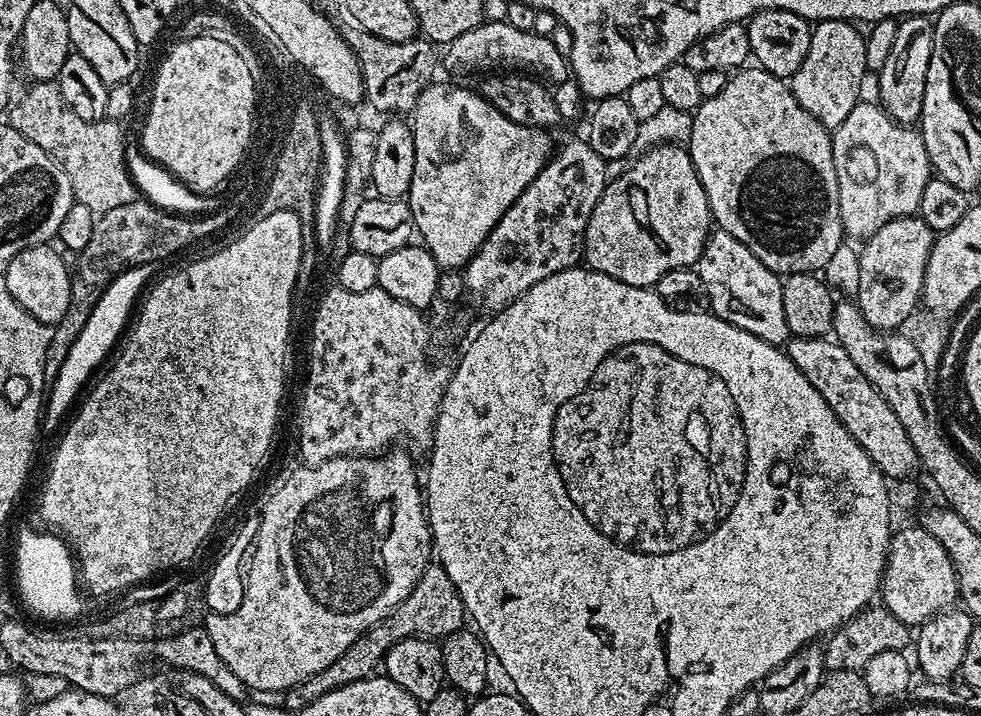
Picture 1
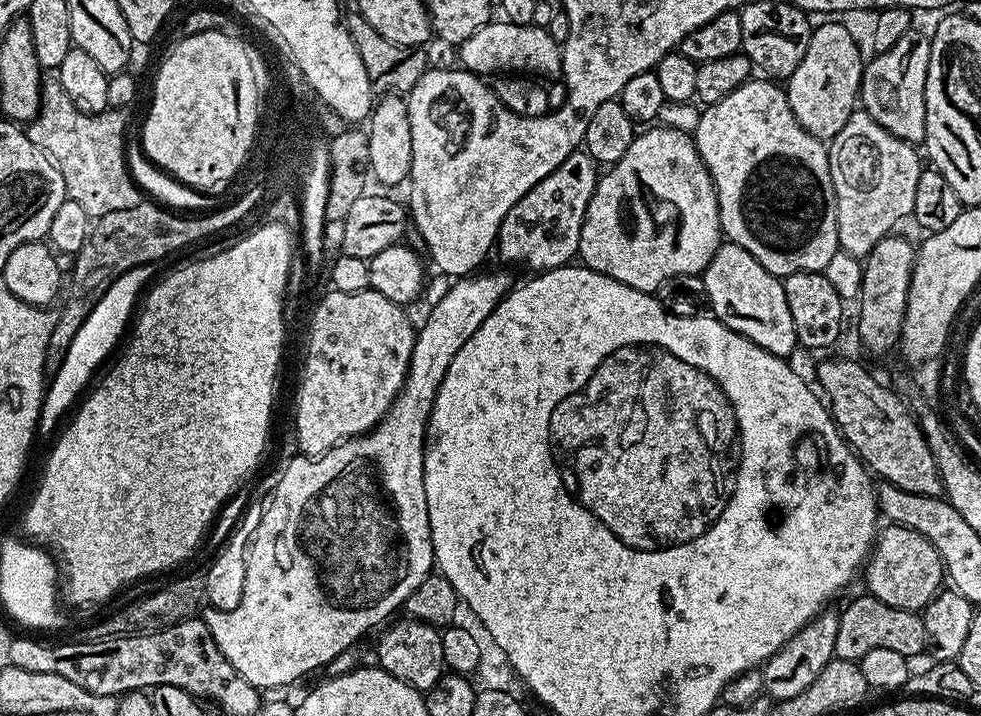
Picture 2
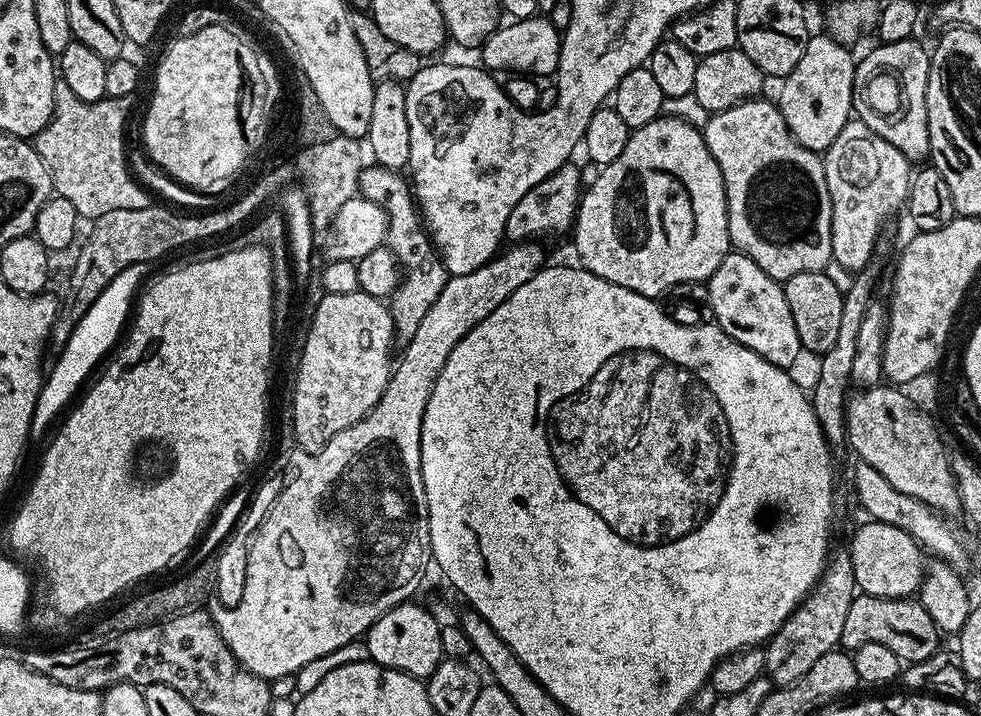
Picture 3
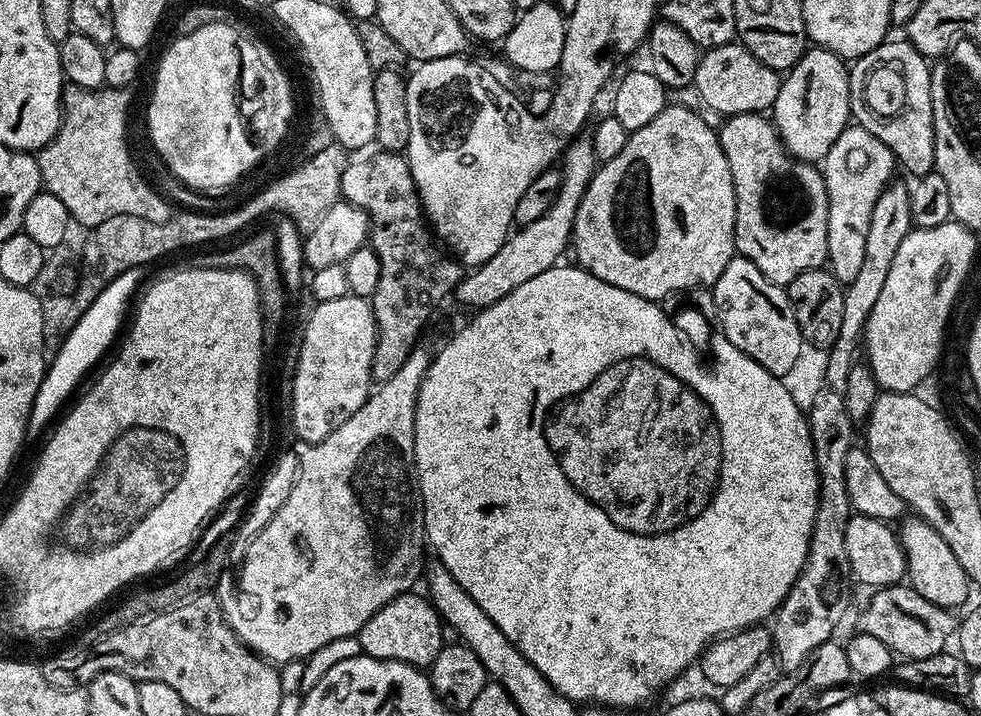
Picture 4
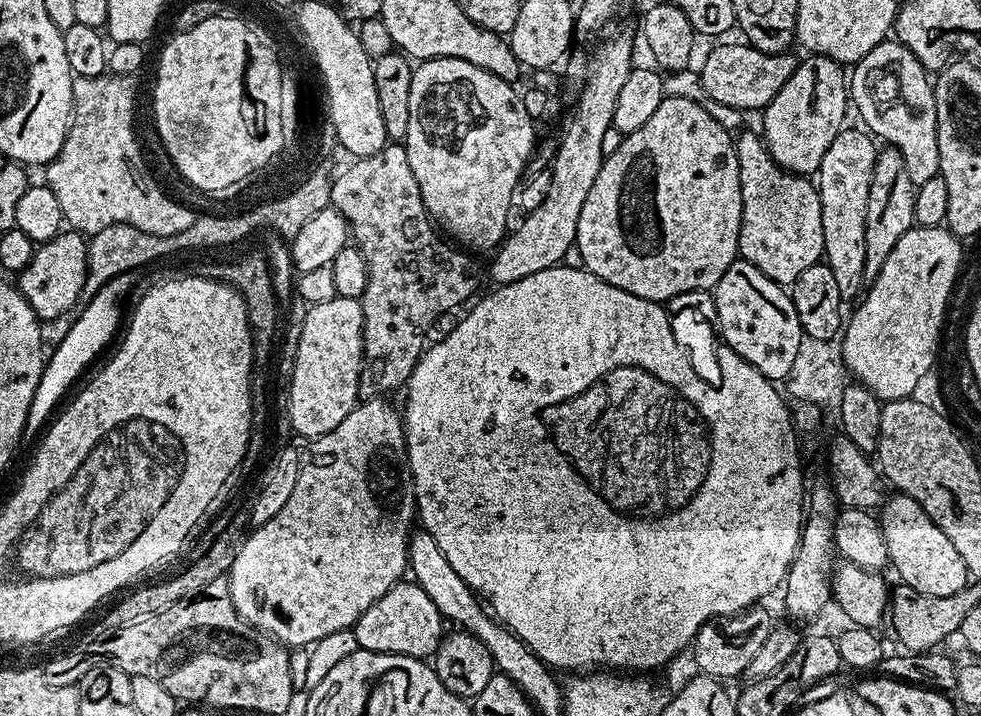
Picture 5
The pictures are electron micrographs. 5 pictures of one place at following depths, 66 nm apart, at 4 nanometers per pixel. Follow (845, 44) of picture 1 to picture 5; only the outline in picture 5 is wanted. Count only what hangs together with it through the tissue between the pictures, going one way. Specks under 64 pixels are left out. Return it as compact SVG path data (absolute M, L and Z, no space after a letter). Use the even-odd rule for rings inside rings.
M809 55L799 61L793 76L763 109L764 145L779 168L795 176L811 177L819 173L830 142L834 142L845 127L847 112L850 112L850 97L845 69L825 56Z

